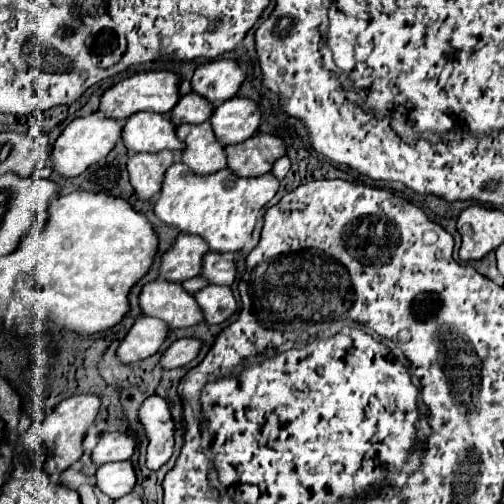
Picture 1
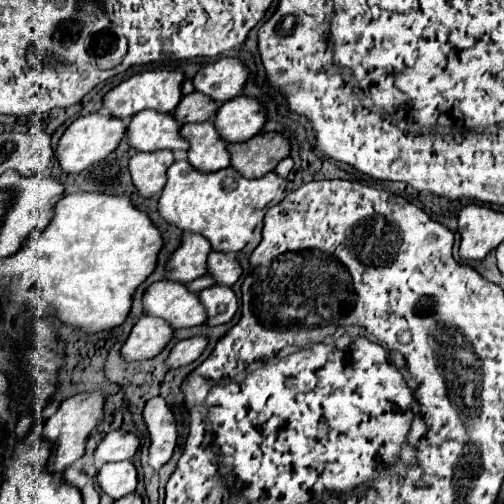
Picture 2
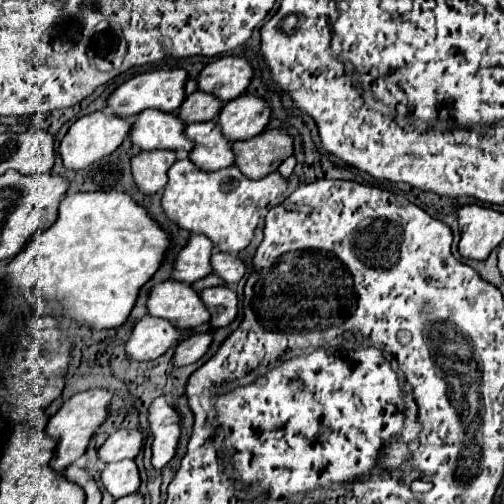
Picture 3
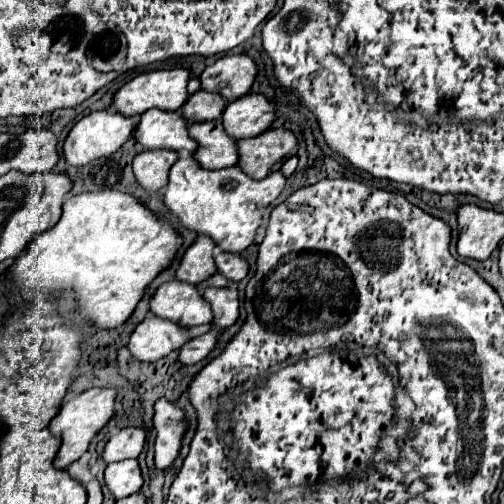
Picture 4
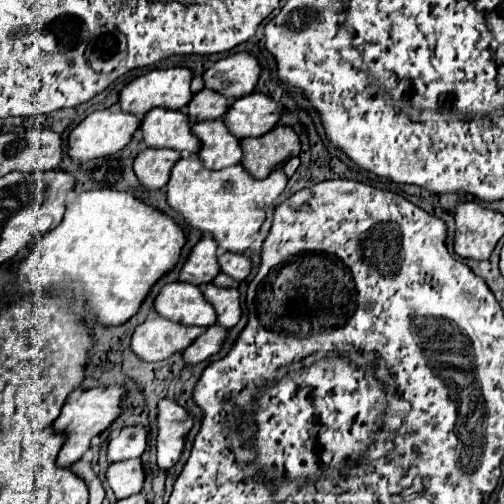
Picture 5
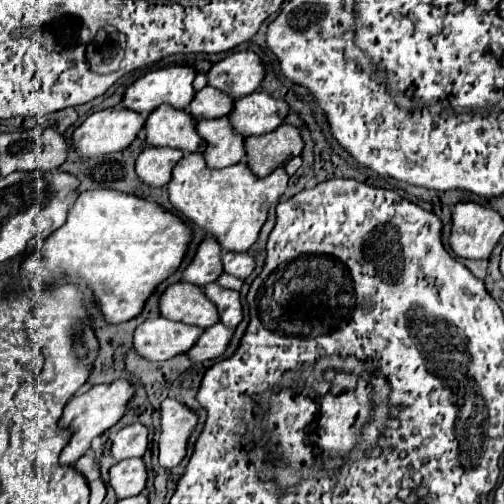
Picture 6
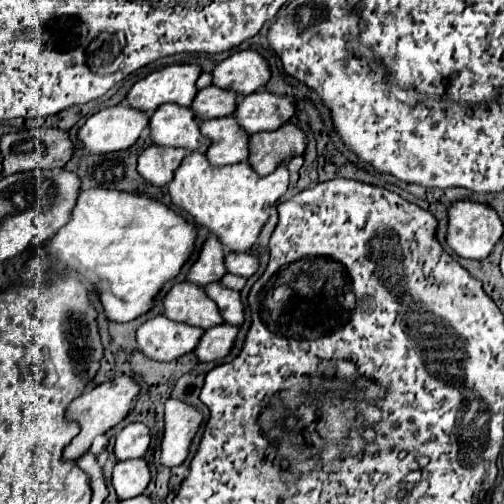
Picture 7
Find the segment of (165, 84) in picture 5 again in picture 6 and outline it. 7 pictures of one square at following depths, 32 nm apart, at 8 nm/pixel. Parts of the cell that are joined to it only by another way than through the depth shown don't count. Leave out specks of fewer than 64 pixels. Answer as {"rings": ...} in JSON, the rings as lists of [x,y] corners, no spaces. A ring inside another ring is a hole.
{"rings":[[[168,66],[168,68],[160,68],[160,70],[152,70],[148,74],[144,74],[142,78],[138,78],[124,94],[124,106],[140,112],[142,116],[148,116],[152,110],[156,110],[160,104],[170,104],[174,108],[188,108],[188,104],[194,98],[194,82],[196,78],[196,70],[192,66]]]}

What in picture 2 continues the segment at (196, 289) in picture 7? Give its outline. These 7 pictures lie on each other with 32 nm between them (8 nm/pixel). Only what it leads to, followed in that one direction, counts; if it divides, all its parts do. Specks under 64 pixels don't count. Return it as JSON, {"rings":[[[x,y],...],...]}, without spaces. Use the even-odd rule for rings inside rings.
{"rings":[[[162,280],[144,292],[146,314],[164,318],[172,328],[192,328],[206,322],[206,310],[198,294],[188,292],[186,284]]]}

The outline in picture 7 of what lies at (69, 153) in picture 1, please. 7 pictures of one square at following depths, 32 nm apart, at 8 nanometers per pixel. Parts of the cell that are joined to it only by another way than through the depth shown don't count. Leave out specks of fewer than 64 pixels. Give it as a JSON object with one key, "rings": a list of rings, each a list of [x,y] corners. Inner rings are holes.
{"rings":[[[126,104],[104,108],[88,118],[80,128],[78,138],[92,154],[106,154],[130,148],[148,126],[150,116]]]}

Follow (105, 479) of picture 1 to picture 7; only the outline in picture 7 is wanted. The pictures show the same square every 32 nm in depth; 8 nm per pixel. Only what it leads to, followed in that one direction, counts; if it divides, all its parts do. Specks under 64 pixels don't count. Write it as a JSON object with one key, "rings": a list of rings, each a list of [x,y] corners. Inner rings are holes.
{"rings":[[[144,458],[118,462],[112,472],[112,484],[114,484],[114,490],[120,500],[140,496],[146,490],[146,486],[150,484],[150,480],[152,480],[152,474],[150,474],[148,462]]]}

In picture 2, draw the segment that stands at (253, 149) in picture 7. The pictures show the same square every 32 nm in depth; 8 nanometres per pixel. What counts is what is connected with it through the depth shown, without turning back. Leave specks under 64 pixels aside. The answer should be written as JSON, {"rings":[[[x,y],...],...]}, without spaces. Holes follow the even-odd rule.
{"rings":[[[260,132],[246,142],[236,142],[228,146],[232,156],[232,168],[236,168],[244,178],[262,178],[272,172],[280,160],[290,156],[290,140],[278,132]]]}

